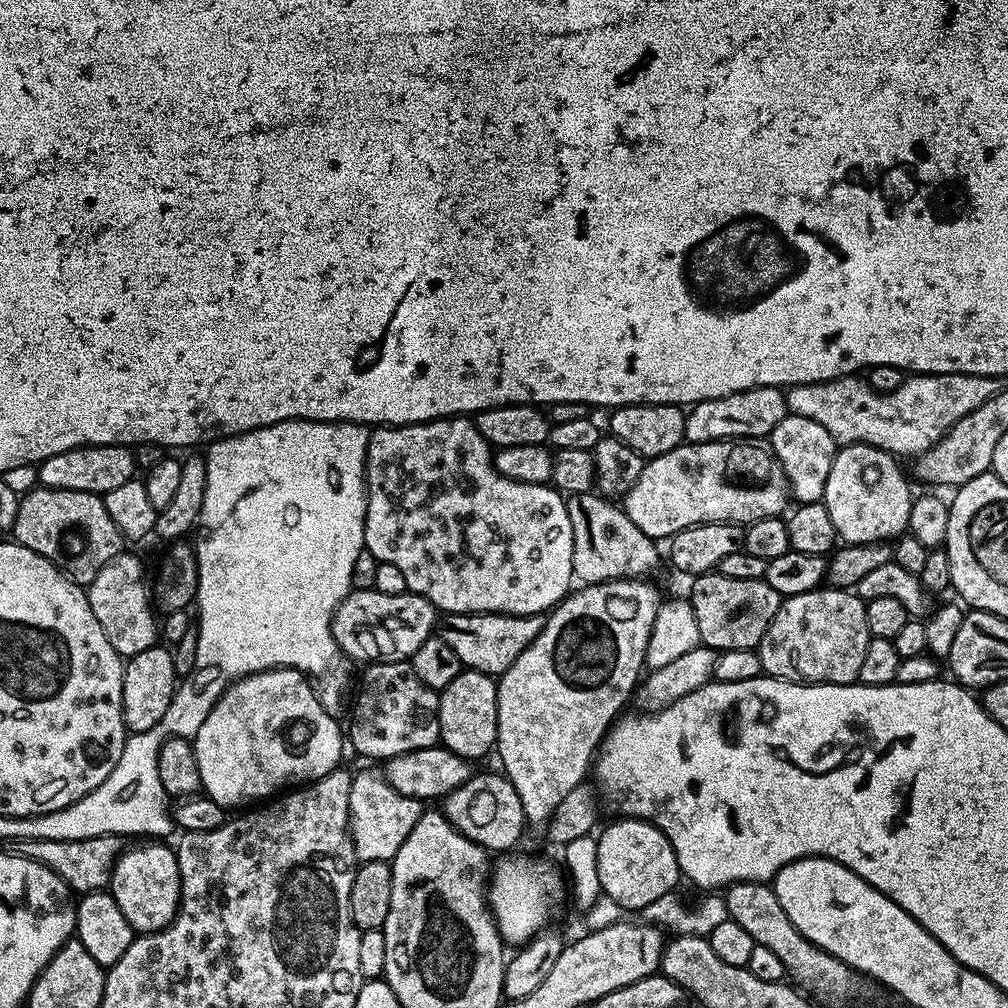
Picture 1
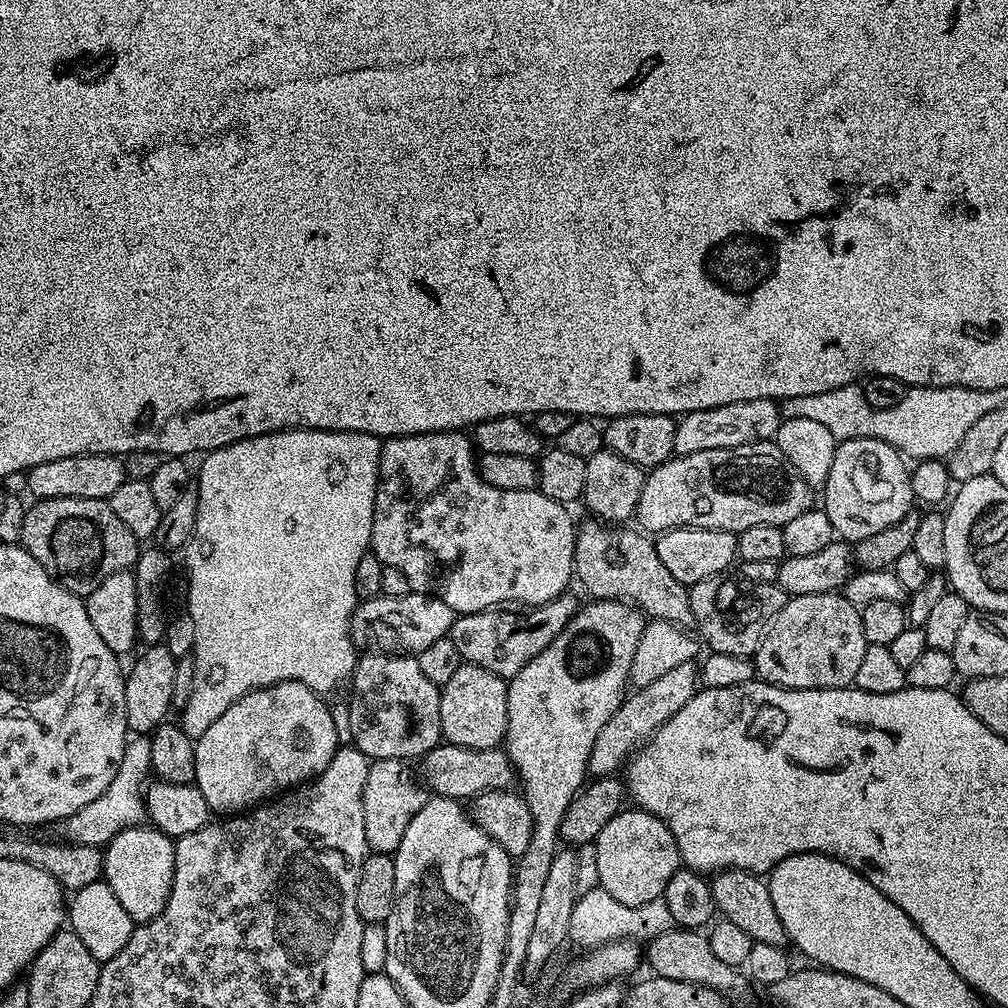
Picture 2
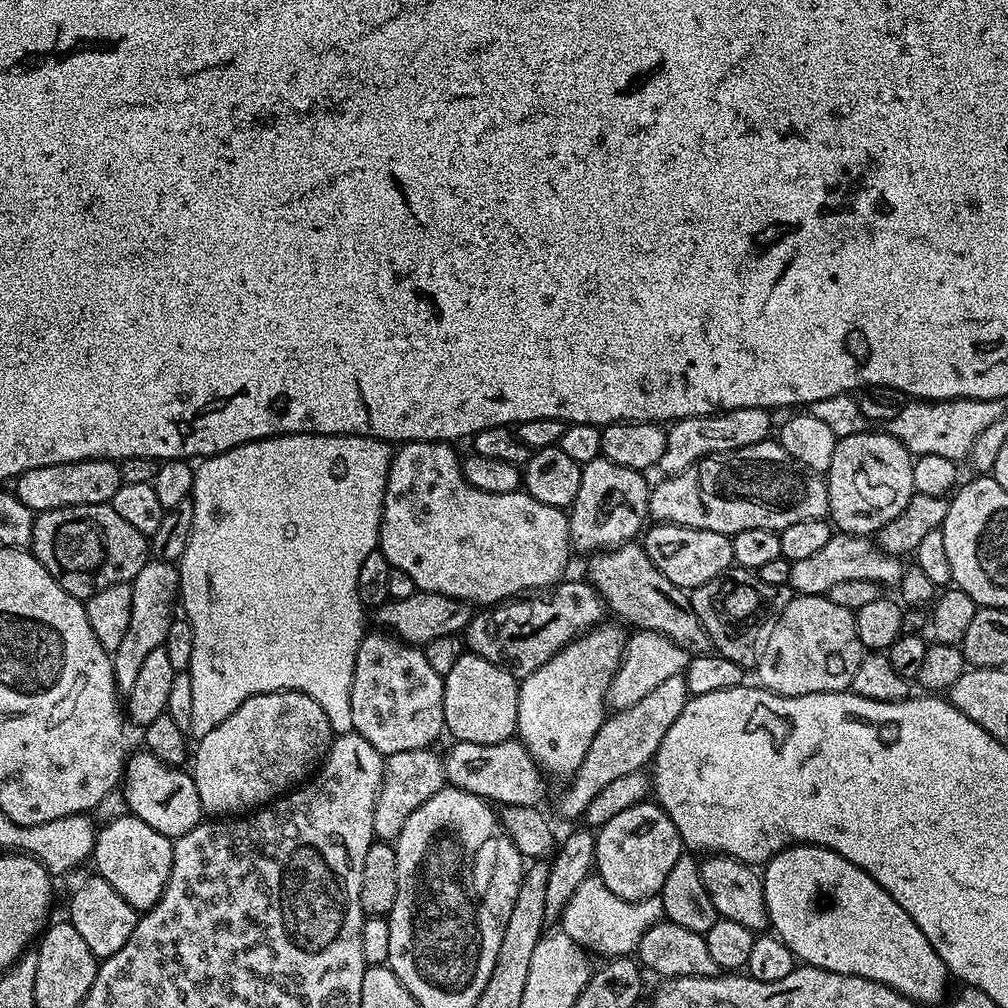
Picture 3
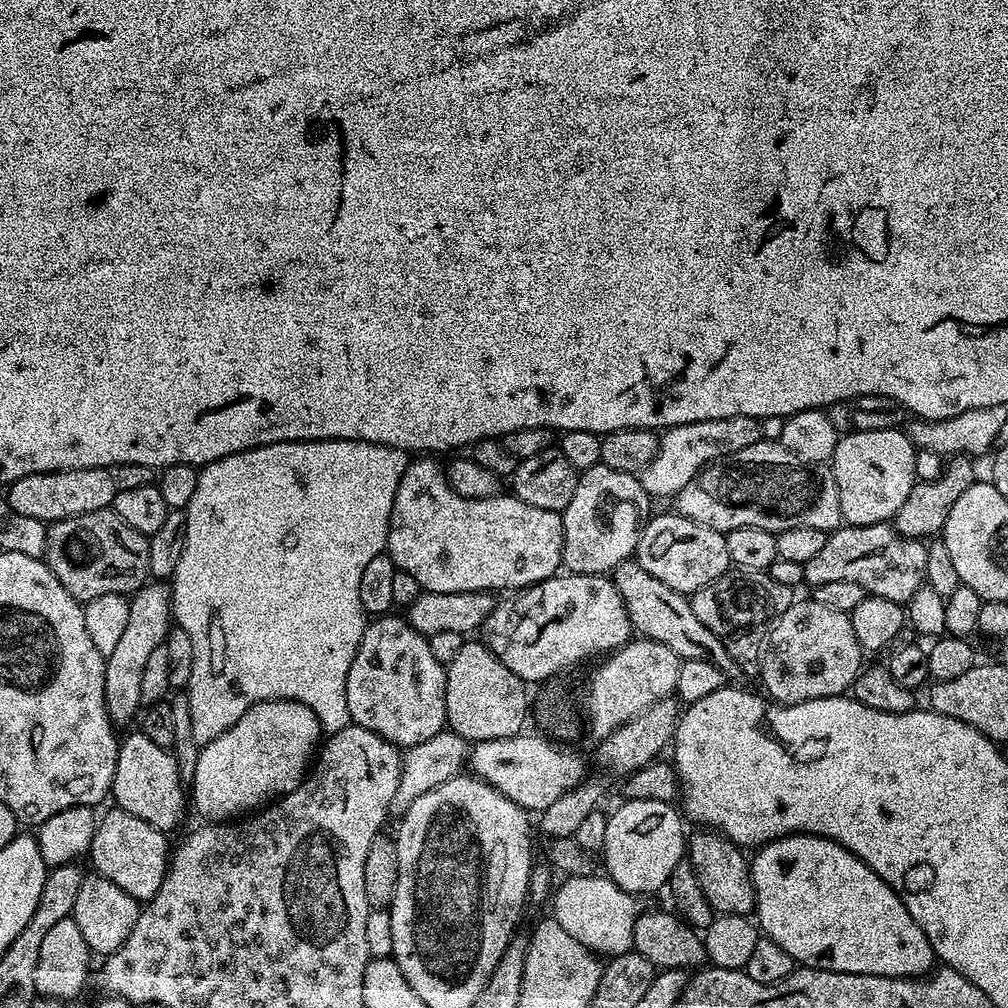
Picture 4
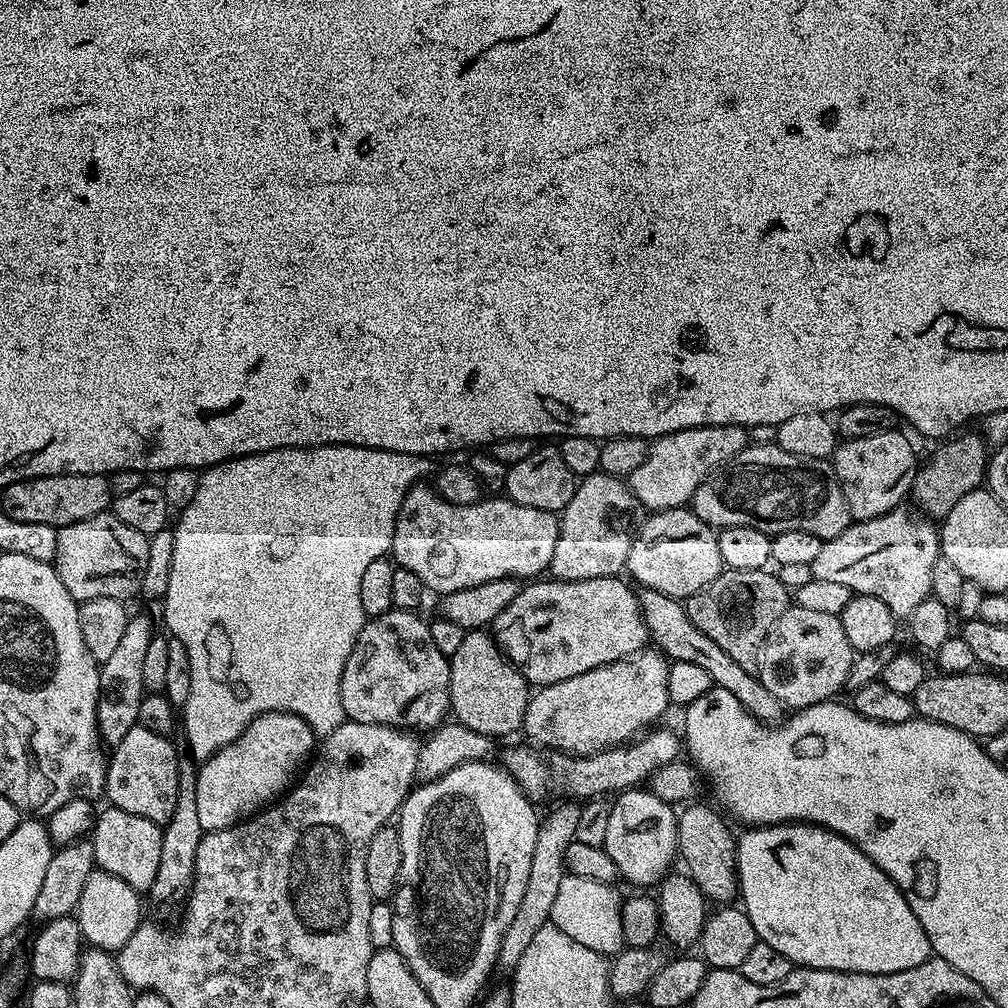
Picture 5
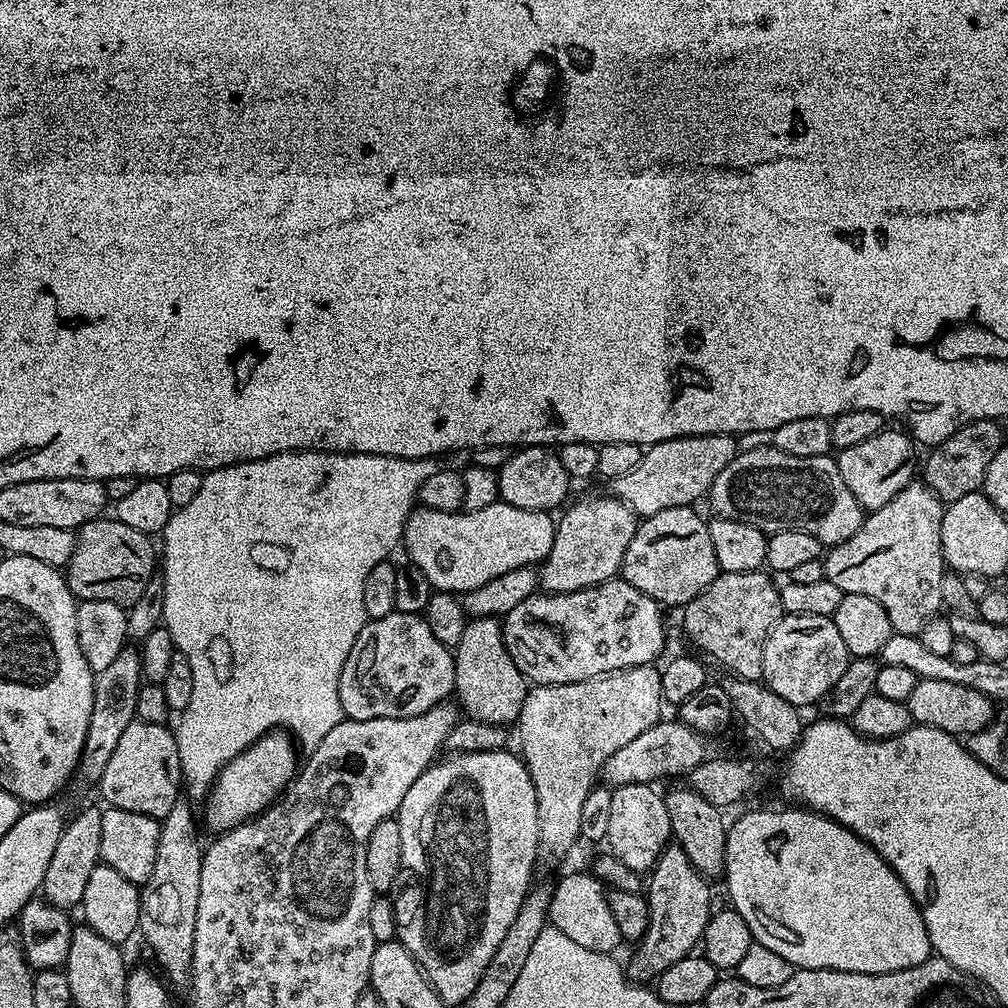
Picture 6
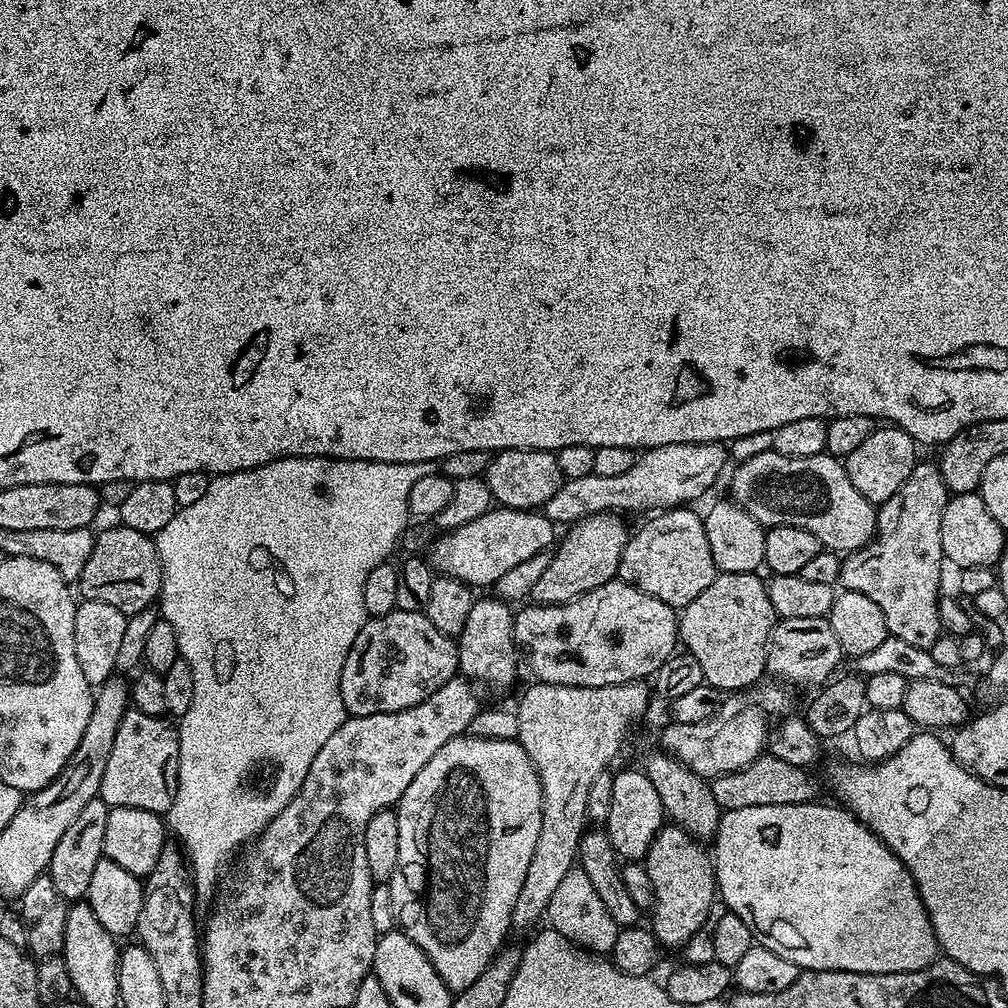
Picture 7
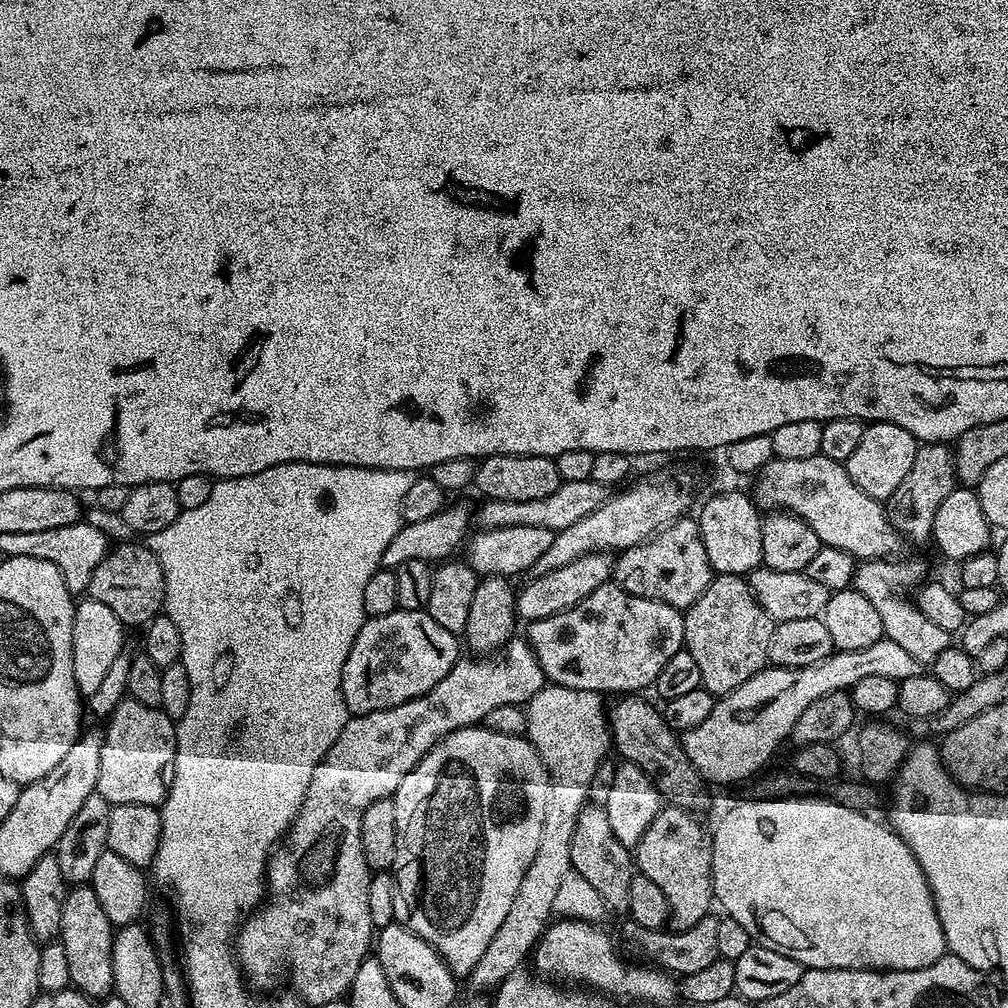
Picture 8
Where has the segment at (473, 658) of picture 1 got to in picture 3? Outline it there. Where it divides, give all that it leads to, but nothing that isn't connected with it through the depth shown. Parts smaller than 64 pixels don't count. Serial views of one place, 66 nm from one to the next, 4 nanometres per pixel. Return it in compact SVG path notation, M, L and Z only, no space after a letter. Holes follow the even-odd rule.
M584 578L567 580L557 583L544 594L549 596L541 600L513 598L487 610L477 611L462 633L467 651L504 665L517 678L528 676L550 662L554 654L605 619L606 603L591 583Z

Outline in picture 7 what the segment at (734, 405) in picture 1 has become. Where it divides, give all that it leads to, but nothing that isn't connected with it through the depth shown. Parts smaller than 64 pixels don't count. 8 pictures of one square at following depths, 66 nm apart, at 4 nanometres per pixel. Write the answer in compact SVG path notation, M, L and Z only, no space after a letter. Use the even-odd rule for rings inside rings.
M671 444L649 448L637 455L634 466L630 466L626 474L617 474L615 478L590 475L565 480L558 494L554 494L554 498L544 504L542 512L557 525L571 526L595 512L625 514L638 508L667 510L691 505L691 500L710 491L716 479L723 474L724 463L728 460L724 450L724 444Z

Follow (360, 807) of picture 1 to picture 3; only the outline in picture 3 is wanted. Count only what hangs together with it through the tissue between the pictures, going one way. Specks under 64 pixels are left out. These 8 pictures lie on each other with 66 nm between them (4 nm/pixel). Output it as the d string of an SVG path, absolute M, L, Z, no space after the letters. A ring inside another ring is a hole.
M423 748L390 754L384 762L384 786L374 810L375 839L380 842L395 841L402 834L402 826L406 826L406 818L410 818L410 814L414 814L422 802L438 794L445 786L444 761L436 750Z

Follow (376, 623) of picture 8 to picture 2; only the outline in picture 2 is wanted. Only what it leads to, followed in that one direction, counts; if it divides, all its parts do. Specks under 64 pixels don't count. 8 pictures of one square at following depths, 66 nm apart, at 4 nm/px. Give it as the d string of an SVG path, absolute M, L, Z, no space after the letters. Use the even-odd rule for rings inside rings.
M364 654L356 661L356 671L350 676L350 685L352 684L352 701L346 704L348 717L350 718L350 730L352 731L351 743L359 750L362 755L367 756L369 761L381 760L382 758L394 758L395 760L403 760L412 762L412 759L422 758L437 744L441 743L440 734L440 694L441 689L434 682L430 682L430 678L426 678L426 674L422 674L422 666L419 659L412 654Z

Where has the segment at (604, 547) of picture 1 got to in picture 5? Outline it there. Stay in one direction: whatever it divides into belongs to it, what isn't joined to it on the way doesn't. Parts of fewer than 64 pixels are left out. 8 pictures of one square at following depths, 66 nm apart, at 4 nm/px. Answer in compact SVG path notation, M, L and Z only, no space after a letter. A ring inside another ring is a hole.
M647 590L641 591L639 597L648 635L653 641L657 640L655 643L659 651L663 652L669 661L695 662L697 666L702 666L702 670L710 674L713 685L730 690L730 694L734 694L734 698L738 698L738 702L742 702L745 710L756 720L775 725L785 719L784 703L774 698L774 694L770 694L770 690L766 690L766 686L762 686L760 679L753 673L742 670L742 666L738 666L738 662L734 662L734 658L730 658L730 654L722 650L722 646L710 642L710 638L706 638L706 634L702 634L702 630L698 630L694 622L690 622L688 609L681 601Z

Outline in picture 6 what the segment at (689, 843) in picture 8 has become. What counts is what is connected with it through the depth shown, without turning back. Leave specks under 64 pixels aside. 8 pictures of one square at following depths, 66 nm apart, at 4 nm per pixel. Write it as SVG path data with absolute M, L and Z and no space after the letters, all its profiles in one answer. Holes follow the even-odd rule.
M669 843L662 850L646 880L648 928L644 939L635 945L636 953L629 958L628 964L626 960L628 979L633 984L647 985L670 970L678 958L693 955L694 949L704 939L707 922L712 917L709 901L714 892L708 889L708 884L709 881L692 865L690 858L686 858L686 850L682 850L679 844Z

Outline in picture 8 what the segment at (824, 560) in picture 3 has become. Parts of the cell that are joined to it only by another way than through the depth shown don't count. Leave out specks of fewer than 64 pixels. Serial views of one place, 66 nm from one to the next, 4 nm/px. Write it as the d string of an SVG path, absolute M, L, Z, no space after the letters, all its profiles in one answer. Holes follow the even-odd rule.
M921 443L914 454L914 466L910 466L910 474L902 478L902 486L894 490L894 494L886 501L888 521L896 527L901 537L912 540L932 540L934 514L942 504L942 498L957 487L956 461L954 452L947 443ZM885 558L883 560L866 560L856 565L854 587L878 610L882 618L882 630L890 642L898 642L898 646L914 654L921 665L931 665L933 660L942 654L942 650L950 647L950 634L942 630L942 626L934 626L922 610L916 608L911 599L904 597L904 591L915 589L925 579L924 564L920 560L900 560L901 558Z

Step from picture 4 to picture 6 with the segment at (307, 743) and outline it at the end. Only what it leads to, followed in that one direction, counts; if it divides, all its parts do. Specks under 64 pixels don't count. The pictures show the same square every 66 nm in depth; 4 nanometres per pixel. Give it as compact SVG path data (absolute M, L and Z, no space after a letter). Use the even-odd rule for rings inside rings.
M283 730L267 732L266 735L259 736L246 750L242 750L242 754L238 754L217 774L215 784L211 785L206 793L208 805L205 806L204 812L202 808L202 814L203 817L205 814L209 826L217 833L228 832L231 828L237 828L239 824L247 824L265 808L271 808L298 775L296 752L298 753L298 745L295 739Z

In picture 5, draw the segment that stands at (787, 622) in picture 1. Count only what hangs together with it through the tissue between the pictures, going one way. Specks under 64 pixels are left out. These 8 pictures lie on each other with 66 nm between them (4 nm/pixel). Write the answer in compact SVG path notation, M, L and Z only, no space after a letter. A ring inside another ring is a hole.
M789 606L782 614L782 618L778 618L778 622L774 622L774 626L762 646L758 679L762 682L762 686L766 686L766 690L770 690L770 694L774 694L774 698L778 698L784 703L785 709L809 708L833 699L837 695L835 692L840 687L843 689L847 685L853 655L850 641L846 638L846 630L842 630L839 616Z

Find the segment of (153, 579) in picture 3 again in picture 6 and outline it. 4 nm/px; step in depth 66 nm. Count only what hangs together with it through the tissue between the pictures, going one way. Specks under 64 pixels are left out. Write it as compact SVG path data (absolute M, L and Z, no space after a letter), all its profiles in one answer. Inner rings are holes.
M132 646L124 647L106 670L95 673L95 678L94 706L90 710L90 726L86 730L84 752L78 765L78 774L90 774L90 782L98 782L102 778L102 770L106 770L110 763L110 754L114 754L118 738L122 738L122 730L136 719L138 690L142 683L139 651Z

